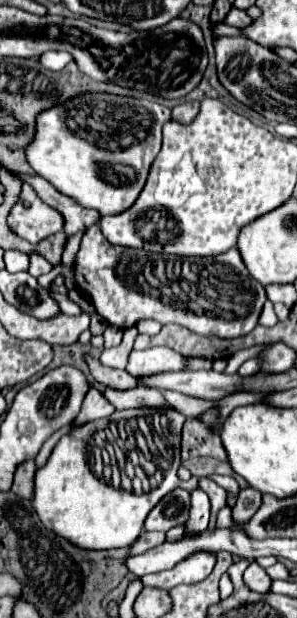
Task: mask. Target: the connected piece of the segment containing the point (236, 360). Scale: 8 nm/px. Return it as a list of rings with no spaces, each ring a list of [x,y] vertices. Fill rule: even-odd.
[[[259,345],[254,346],[248,349],[243,349],[238,352],[236,352],[231,358],[228,358],[228,364],[226,369],[223,373],[225,374],[236,374],[237,370],[241,366],[241,364],[251,358],[254,358],[263,350],[263,348],[266,348],[268,345]]]

